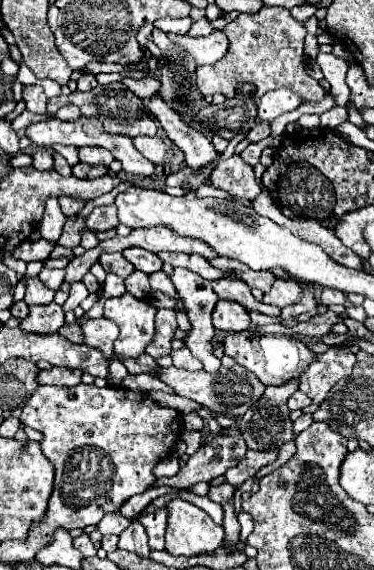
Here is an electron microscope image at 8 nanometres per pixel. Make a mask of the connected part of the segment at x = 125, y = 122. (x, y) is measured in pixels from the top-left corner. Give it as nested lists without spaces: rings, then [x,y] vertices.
[[[112,82],[108,86],[96,86],[88,92],[78,92],[76,90],[68,96],[62,94],[58,98],[50,98],[46,110],[48,110],[48,114],[54,116],[58,108],[68,106],[68,104],[76,104],[80,108],[82,116],[86,116],[86,118],[100,118],[102,124],[104,124],[104,130],[110,132],[110,134],[124,134],[124,136],[130,136],[130,138],[140,136],[140,134],[144,134],[144,136],[154,136],[156,134],[156,122],[148,116],[148,110],[144,108],[144,102],[138,96],[134,96],[120,82]]]

